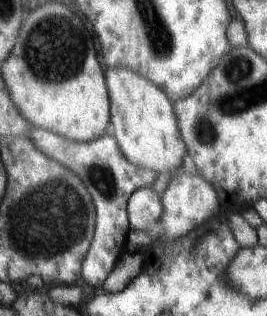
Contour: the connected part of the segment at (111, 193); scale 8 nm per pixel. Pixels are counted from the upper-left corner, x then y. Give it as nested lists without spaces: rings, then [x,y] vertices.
[[[32,127],[31,141],[43,155],[75,171],[86,184],[94,200],[95,236],[91,242],[90,252],[83,258],[82,280],[92,286],[102,287],[106,276],[114,270],[126,246],[126,236],[131,225],[127,210],[130,197],[134,196],[135,190],[152,187],[158,174],[130,162],[112,135],[104,135],[90,143],[83,143],[64,138],[52,131]]]

